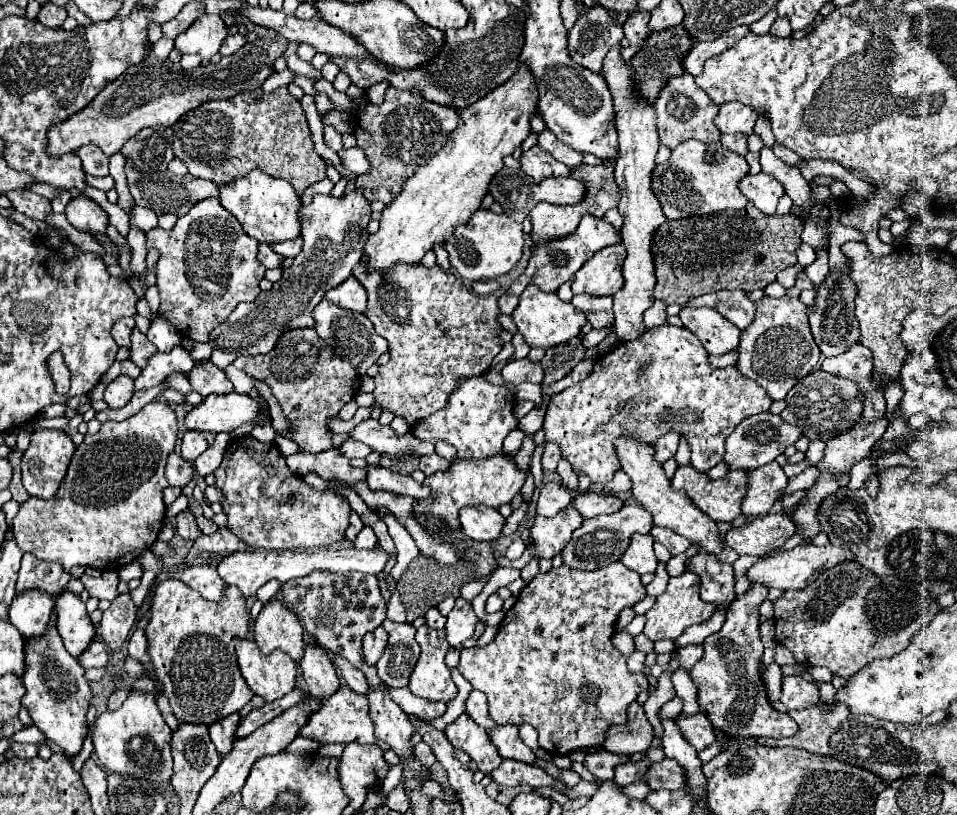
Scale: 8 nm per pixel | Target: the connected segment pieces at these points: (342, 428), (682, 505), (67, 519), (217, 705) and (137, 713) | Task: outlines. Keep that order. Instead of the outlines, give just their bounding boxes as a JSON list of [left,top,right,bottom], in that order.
[[329,263,503,433],[617,437,739,563],[13,401,177,571],[145,579,253,727],[93,691,173,785]]

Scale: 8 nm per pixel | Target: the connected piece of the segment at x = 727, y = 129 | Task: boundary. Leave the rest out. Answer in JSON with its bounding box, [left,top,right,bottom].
[715,101,757,135]

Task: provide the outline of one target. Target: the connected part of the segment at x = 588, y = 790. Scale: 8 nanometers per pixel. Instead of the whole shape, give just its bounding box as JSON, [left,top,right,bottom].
[567,779,597,799]

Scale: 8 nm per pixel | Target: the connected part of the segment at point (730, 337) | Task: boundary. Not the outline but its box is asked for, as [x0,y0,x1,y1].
[679,307,741,355]

